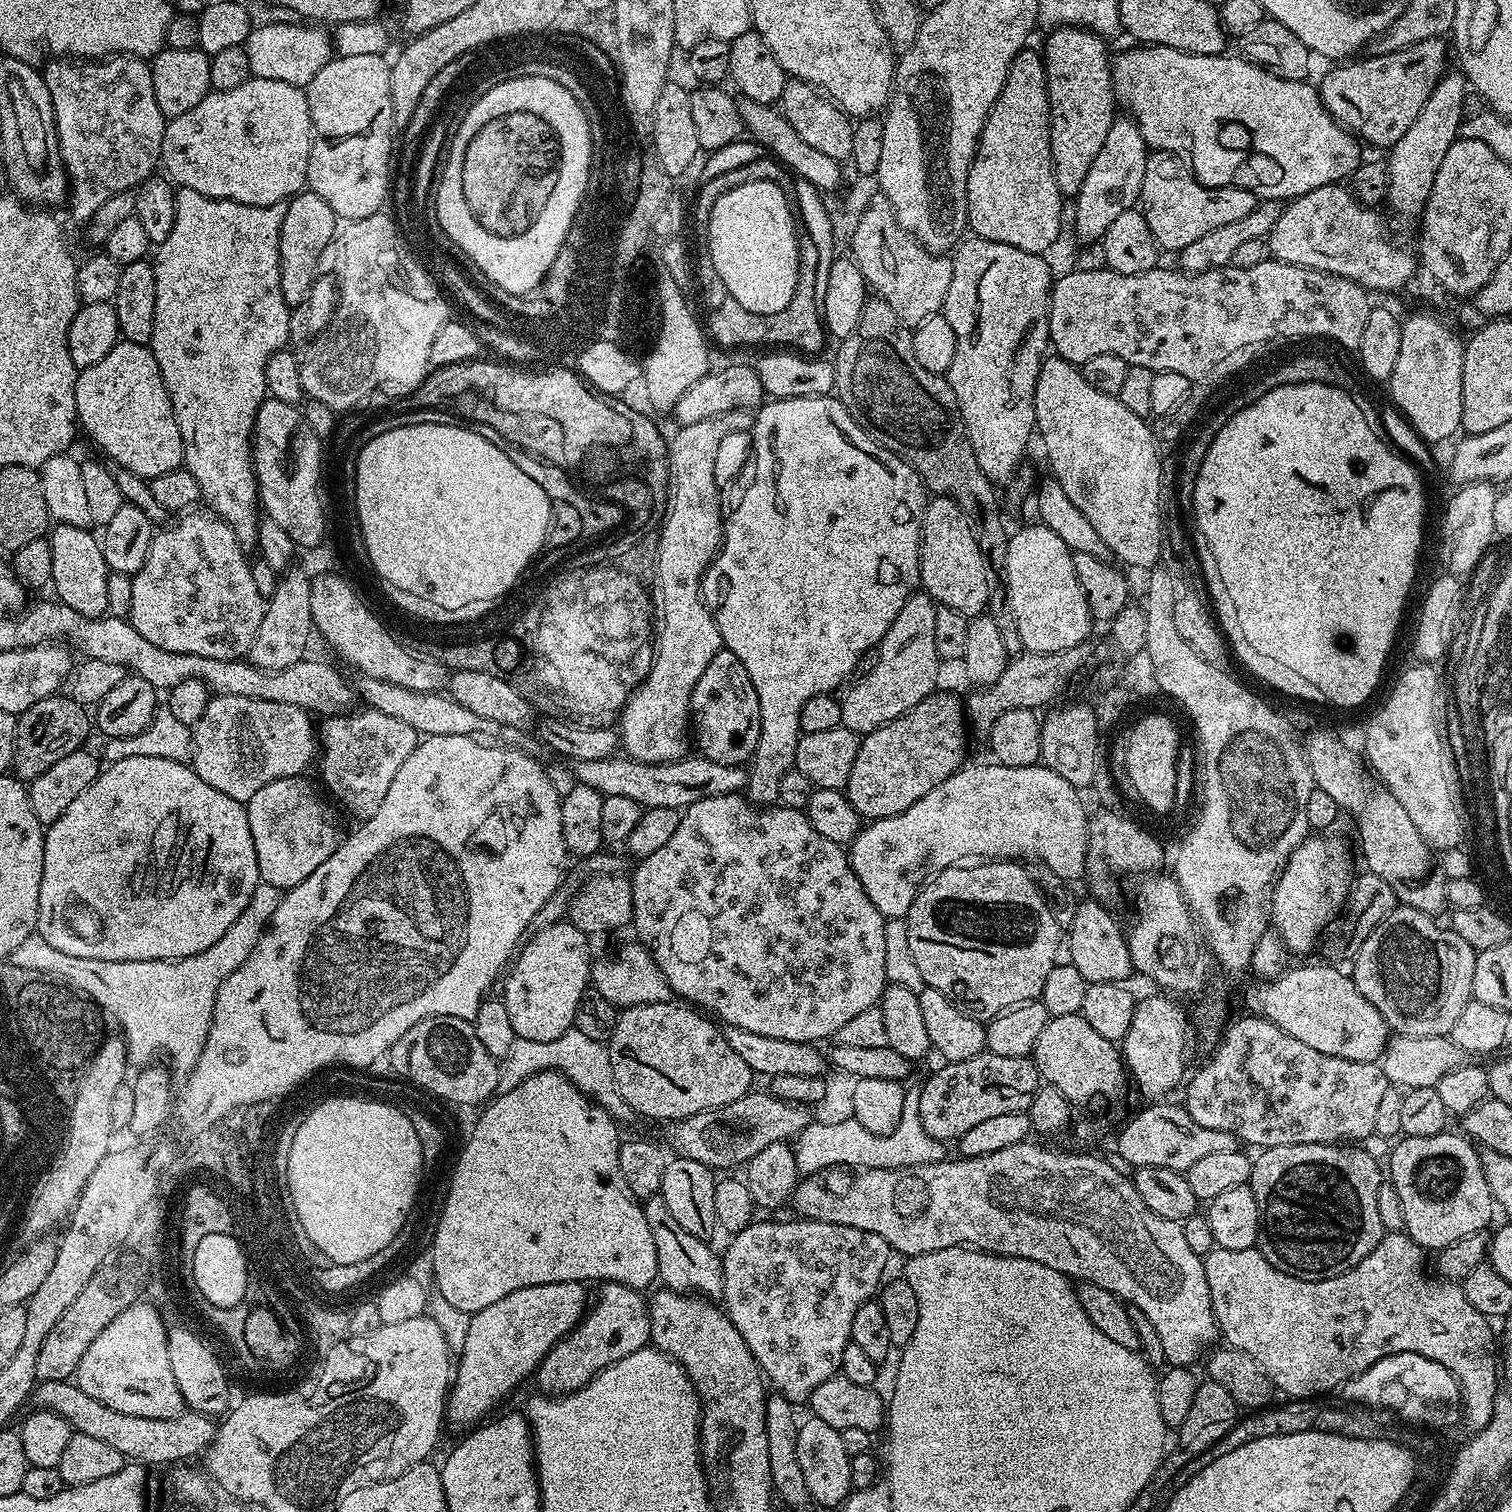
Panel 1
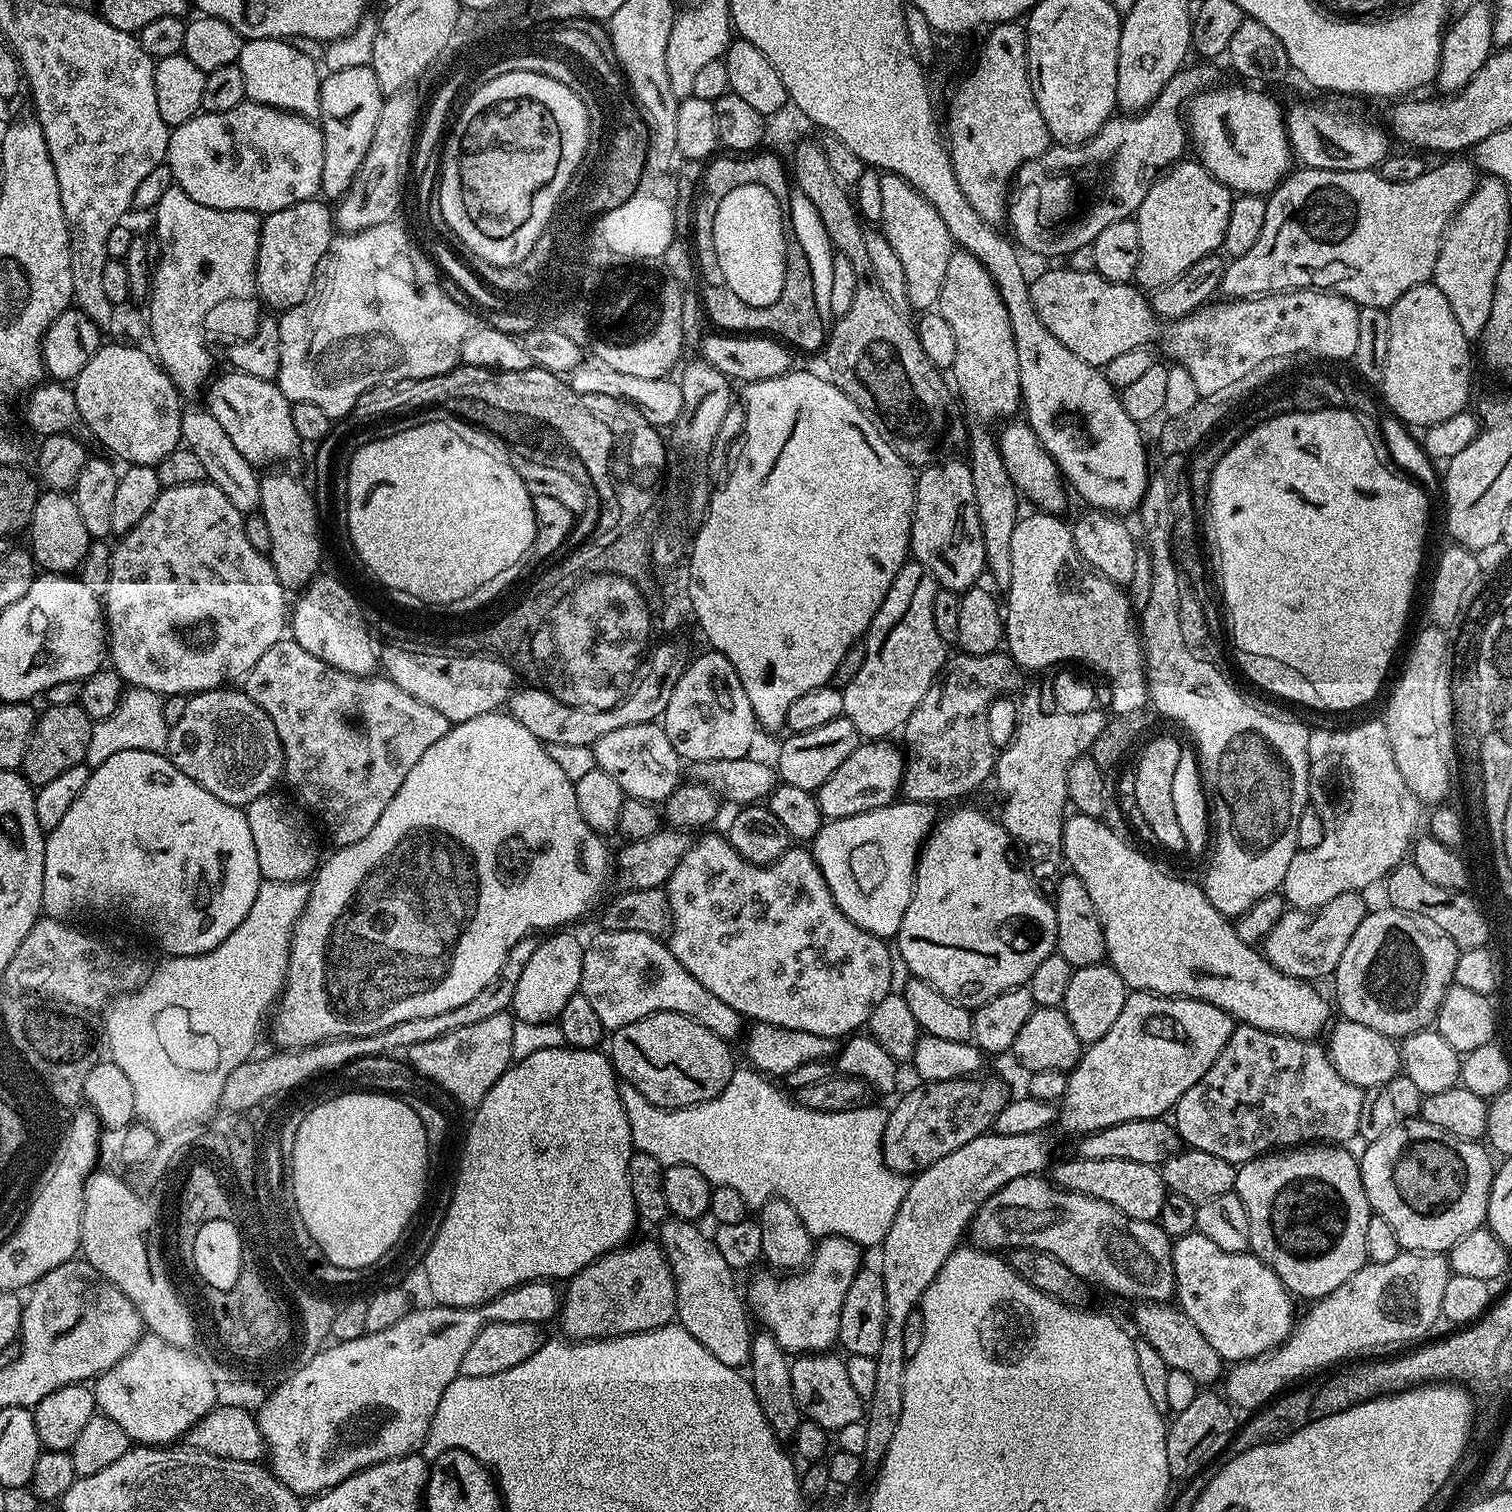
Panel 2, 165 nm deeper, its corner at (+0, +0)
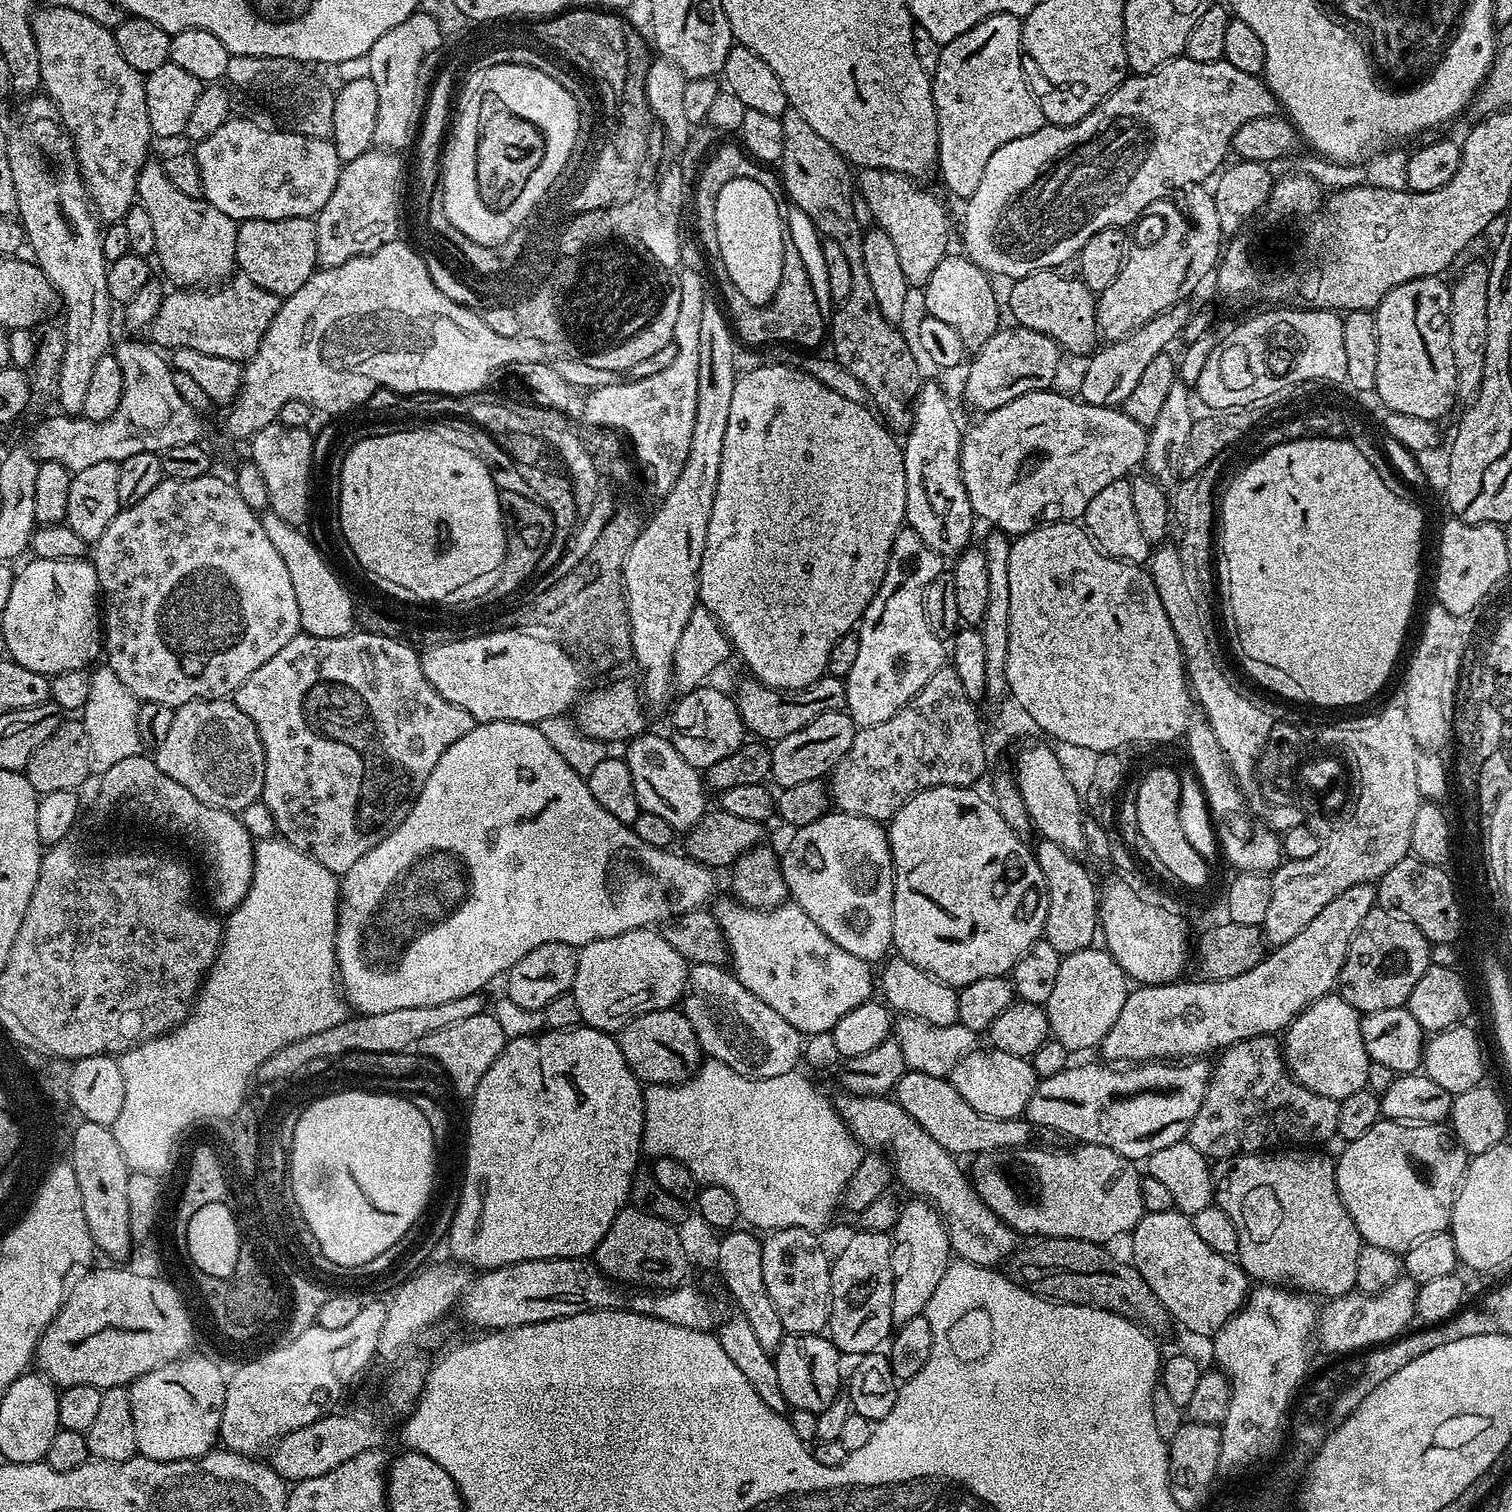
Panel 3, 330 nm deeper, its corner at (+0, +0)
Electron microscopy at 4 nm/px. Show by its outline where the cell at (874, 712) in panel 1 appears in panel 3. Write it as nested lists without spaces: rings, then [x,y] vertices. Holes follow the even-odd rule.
[[[903,527],[894,538],[894,546],[890,550],[890,562],[886,566],[886,574],[874,594],[874,598],[868,603],[864,611],[864,617],[858,625],[858,659],[854,666],[850,666],[844,686],[844,699],[846,711],[855,722],[857,728],[866,726],[878,726],[878,722],[886,722],[886,718],[894,718],[902,706],[906,706],[920,693],[922,686],[934,678],[934,674],[946,664],[946,644],[940,640],[926,626],[926,614],[924,613],[924,595],[926,586],[934,582],[939,572],[945,571],[945,557],[940,556],[910,527]]]

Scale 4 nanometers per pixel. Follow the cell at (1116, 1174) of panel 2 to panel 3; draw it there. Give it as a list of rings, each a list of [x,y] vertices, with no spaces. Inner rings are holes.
[[[1081,1143],[1076,1148],[1053,1150],[1048,1146],[1027,1146],[1006,1149],[1001,1152],[986,1152],[977,1155],[971,1162],[970,1183],[977,1195],[1000,1221],[1010,1226],[1021,1237],[1047,1238],[1049,1236],[1069,1236],[1075,1240],[1089,1240],[1104,1246],[1115,1236],[1131,1233],[1136,1223],[1145,1214],[1142,1206],[1141,1169],[1122,1154],[1106,1146]]]

